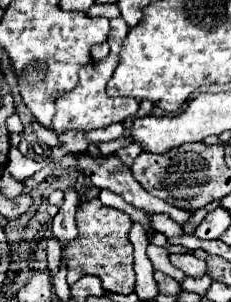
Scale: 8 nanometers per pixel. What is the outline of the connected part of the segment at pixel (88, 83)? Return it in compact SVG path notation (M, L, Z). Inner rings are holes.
M119 16L119 18L113 18L111 20L111 32L109 32L109 46L111 46L111 52L105 60L101 62L91 62L87 66L81 68L79 72L79 84L77 88L73 88L71 92L59 96L55 100L55 116L53 116L53 124L51 128L61 134L61 132L69 132L69 130L83 130L83 132L89 132L89 130L95 130L95 128L107 128L111 124L117 124L117 122L123 122L125 118L133 116L139 108L139 100L135 98L109 98L105 94L105 88L107 88L107 82L113 74L113 70L117 68L117 62L119 62L119 48L127 36L127 22Z

